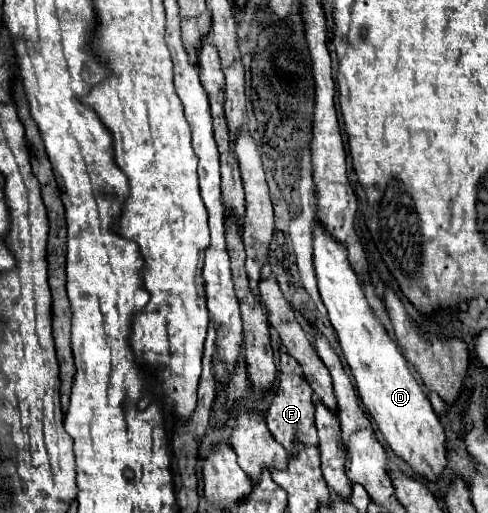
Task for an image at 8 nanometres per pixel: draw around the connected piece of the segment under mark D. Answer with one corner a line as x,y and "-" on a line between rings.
314,219
314,271
322,303
328,311
332,327
336,329
344,359
356,379
356,389
364,407
378,423
378,429
388,445
406,463
410,463
416,473
432,481
438,479
448,463
442,423
434,413
422,385
418,385
410,373
408,361
398,343
388,335
368,305
362,283
348,261
346,245
334,239
318,219

